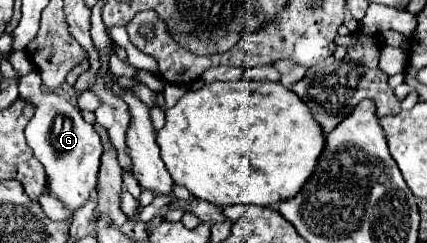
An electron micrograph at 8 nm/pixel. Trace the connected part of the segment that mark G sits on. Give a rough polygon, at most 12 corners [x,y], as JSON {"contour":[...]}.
{"contour":[[20,79],[26,141],[72,213],[98,185],[102,143],[70,101]]}

